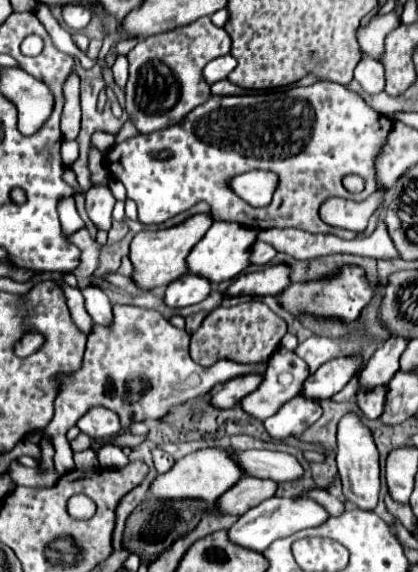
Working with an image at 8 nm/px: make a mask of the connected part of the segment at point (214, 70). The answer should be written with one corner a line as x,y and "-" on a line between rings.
225,54
221,58
215,58
213,62
209,62
205,66
205,80
209,84
213,84
215,80
221,80
221,78
227,78
229,72
237,66
237,60
231,56
231,54

